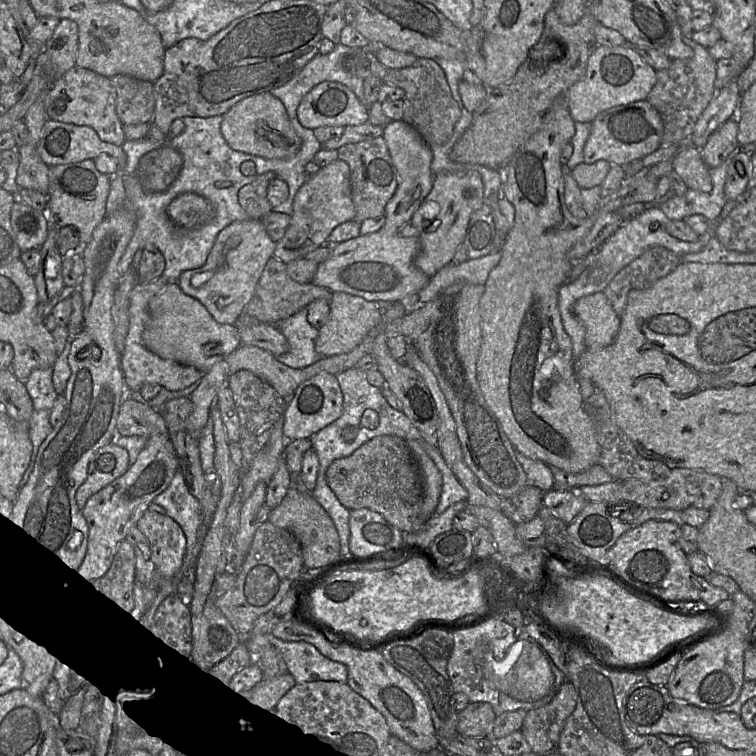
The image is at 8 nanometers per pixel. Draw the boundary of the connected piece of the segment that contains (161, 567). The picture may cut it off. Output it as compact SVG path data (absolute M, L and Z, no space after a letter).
M146 511L136 527L147 538L151 560L165 579L174 578L180 571L186 551L186 538L181 527L170 517Z

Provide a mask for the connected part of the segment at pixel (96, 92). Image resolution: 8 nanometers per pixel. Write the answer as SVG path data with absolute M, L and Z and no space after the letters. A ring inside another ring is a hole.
M75 65L56 78L44 92L44 106L50 119L93 128L102 141L122 146L126 141L124 126L116 114L116 90L111 79Z

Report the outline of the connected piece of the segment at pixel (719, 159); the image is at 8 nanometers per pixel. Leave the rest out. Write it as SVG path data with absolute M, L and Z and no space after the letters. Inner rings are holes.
M736 117L722 124L708 139L701 149L701 157L708 168L721 165L730 154L739 148L737 139L738 122Z

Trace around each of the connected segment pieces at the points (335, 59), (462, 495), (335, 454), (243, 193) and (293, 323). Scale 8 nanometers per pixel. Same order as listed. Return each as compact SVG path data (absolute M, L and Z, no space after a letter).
M340 43L329 54L318 53L290 81L270 91L283 102L290 121L298 120L296 109L303 97L324 81L339 82L347 86L364 104L364 80L352 75L343 66L343 60L351 50L352 47Z
M425 443L424 446L426 452L435 462L442 475L442 491L439 503L434 513L434 515L440 515L455 503L467 502L469 494L453 474L451 469L447 466L442 454L440 453L438 445L431 446Z
M343 416L339 417L310 438L319 459L319 471L324 471L324 479L326 470L335 460L350 456L363 445L358 443L344 444L344 442L347 443L346 440L341 441L340 433L343 433L348 426L346 423L344 424L343 420Z
M266 172L239 189L239 204L251 219L263 219L273 210L267 197L267 189L269 183L276 177L274 172Z
M306 308L277 322L275 327L285 336L289 345L287 353L275 356L281 363L302 369L323 358L315 350L318 329L309 323Z

